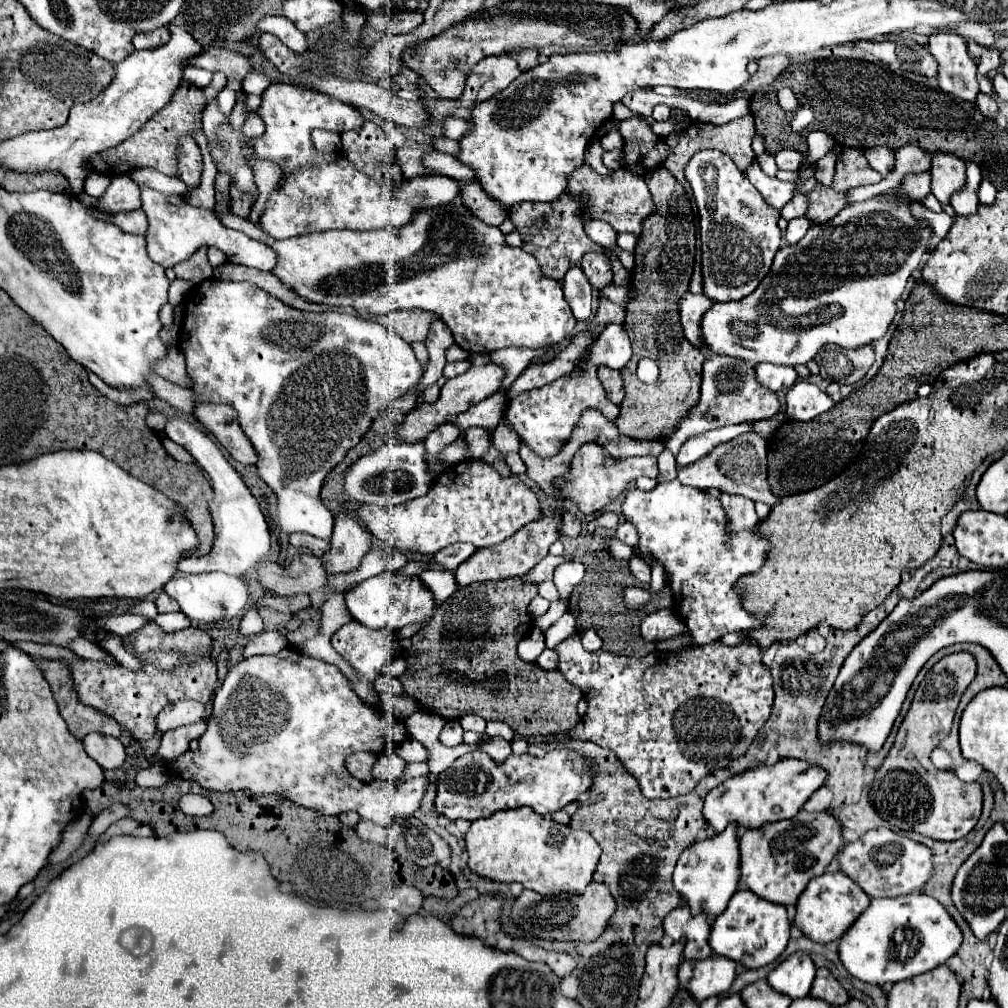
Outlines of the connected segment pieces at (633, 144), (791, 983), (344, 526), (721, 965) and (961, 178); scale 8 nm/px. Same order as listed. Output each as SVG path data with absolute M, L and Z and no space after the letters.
M638 117L623 120L618 131L624 139L624 169L634 171L634 175L648 177L650 171L658 169L650 169L650 163L662 163L666 155L670 155L670 147L666 147L666 141Z
M796 951L786 957L770 975L768 983L792 999L806 997L816 977L816 965L806 951Z
M338 501L338 511L334 517L332 549L324 553L326 567L332 573L348 573L360 565L360 559L372 547L372 535L360 527L360 523L346 509L344 501Z
M710 955L708 959L696 959L694 963L690 963L690 959L684 959L678 969L680 985L696 1001L704 1001L706 997L712 997L712 995L724 995L734 983L734 977L736 977L736 963L730 963L730 959L722 959L720 955Z
M936 153L932 159L932 193L942 205L948 205L952 195L966 185L964 159L952 153Z

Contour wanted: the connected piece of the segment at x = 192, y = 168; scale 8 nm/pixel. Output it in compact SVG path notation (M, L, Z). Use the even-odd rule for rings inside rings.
M184 135L178 141L178 177L188 185L188 189L194 189L200 183L200 173L202 173L200 147L190 135Z

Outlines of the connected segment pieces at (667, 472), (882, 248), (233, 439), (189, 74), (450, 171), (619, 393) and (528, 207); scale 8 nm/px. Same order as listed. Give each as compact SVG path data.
M666 448L658 456L658 482L671 481L677 478L675 456Z
M876 195L870 201L862 201L862 203L854 203L844 207L834 219L830 219L830 223L818 223L812 225L808 229L808 233L796 243L796 245L786 245L778 251L778 255L774 257L770 275L766 275L766 279L762 279L762 283L758 285L758 291L754 291L754 295L748 295L746 299L740 301L728 301L728 303L714 303L714 307L708 309L708 313L702 319L702 335L706 341L708 351L716 353L716 355L730 355L730 357L740 357L746 359L750 363L774 363L774 365L798 365L798 363L808 363L814 359L814 355L824 347L824 345L840 345L844 349L856 349L862 345L870 345L872 341L880 339L886 335L888 325L892 323L894 315L896 315L896 299L900 299L900 295L906 289L906 281L912 275L912 271L920 265L922 255L926 251L928 239L930 235L914 235L918 239L906 239L906 235L898 235L898 199L894 195Z
M198 403L194 415L236 461L244 465L254 465L258 461L254 447L240 429L238 413L230 405Z
M188 66L186 67L186 71L184 71L184 79L188 83L196 85L196 87L206 87L210 83L212 75L207 70L195 66Z
M430 151L426 155L422 155L422 163L428 171L432 173L440 173L446 177L454 177L458 183L462 183L462 179L472 179L474 171L470 167L466 167L464 163L460 163L458 159L454 159L448 153L440 153L440 151Z
M602 367L602 371L598 371L598 375L600 375L600 381L602 381L602 385L604 385L610 401L614 401L616 405L620 405L622 399L624 399L624 387L622 387L622 375L620 375L620 371L604 369Z
M564 193L554 203L518 203L508 209L514 231L522 237L522 249L536 257L546 277L562 281L572 265L580 265L586 253L604 253L604 247L590 241L584 231L584 195Z

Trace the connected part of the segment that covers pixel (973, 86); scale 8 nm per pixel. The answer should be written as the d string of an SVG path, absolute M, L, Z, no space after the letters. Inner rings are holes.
M956 33L930 35L928 49L938 62L938 87L962 101L974 103L978 89L976 65L968 54L967 43Z

